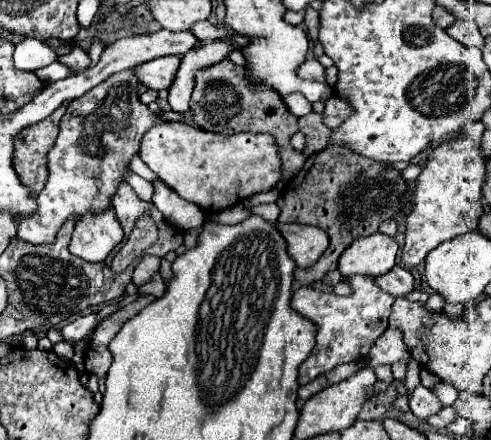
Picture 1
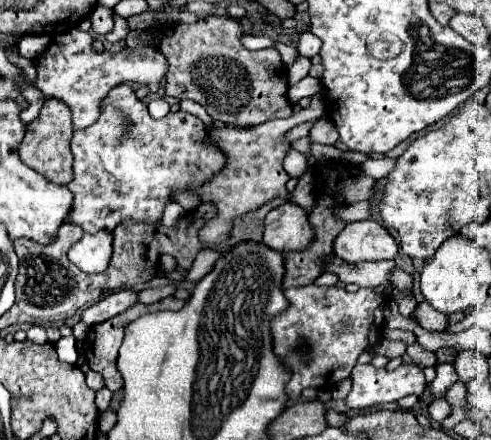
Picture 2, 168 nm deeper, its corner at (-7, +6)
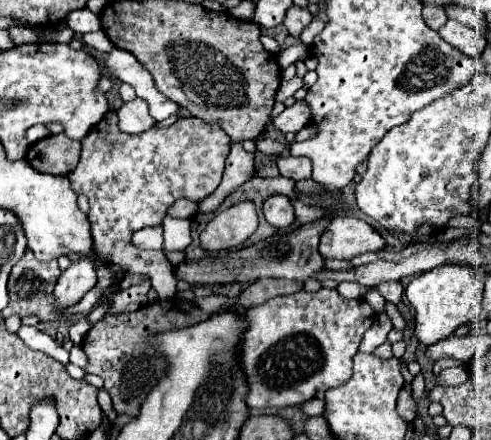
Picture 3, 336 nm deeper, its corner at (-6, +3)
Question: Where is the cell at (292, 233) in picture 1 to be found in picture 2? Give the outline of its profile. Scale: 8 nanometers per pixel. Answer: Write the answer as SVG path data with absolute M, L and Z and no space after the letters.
M291 202L273 208L265 218L263 242L279 252L305 250L315 238L313 226L309 224L307 212Z

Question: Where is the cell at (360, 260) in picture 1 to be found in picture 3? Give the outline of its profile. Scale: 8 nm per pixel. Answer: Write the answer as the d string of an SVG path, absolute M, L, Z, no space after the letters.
M332 217L326 231L320 237L318 251L322 257L352 259L366 251L378 251L384 247L380 233L358 217Z

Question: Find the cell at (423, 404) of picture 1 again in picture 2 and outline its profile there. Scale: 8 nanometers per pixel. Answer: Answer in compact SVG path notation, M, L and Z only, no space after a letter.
M357 364L351 372L353 378L353 388L347 396L347 406L349 408L365 408L365 406L373 406L373 404L383 404L383 402L397 402L409 394L421 398L427 382L423 376L423 370L417 364L401 364L397 370L387 372L385 368L373 368L371 364Z

